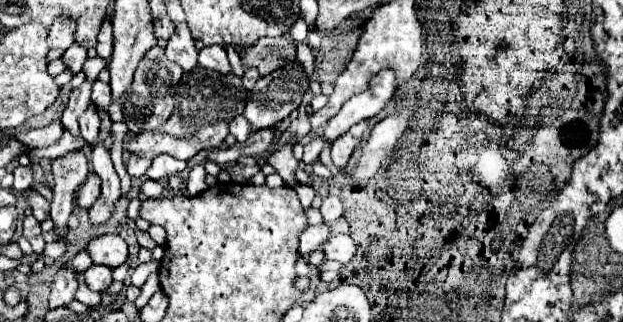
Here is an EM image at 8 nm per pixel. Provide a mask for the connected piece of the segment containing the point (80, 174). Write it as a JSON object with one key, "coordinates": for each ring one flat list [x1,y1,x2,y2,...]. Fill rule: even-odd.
{"coordinates":[[81,150,67,152,61,158,53,158,53,204,51,204,51,220,55,222,55,232,61,240,61,228,67,226,67,220,73,210,75,190,85,182,89,174,89,160]]}

